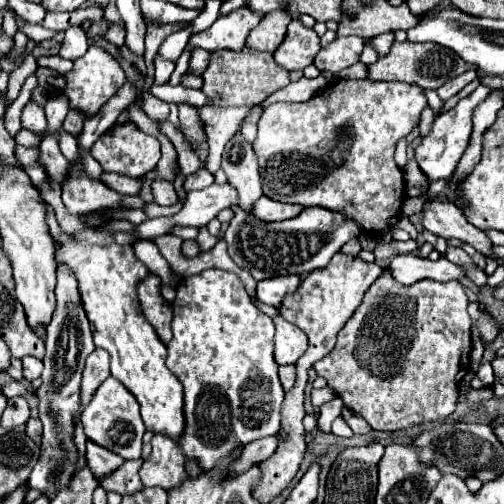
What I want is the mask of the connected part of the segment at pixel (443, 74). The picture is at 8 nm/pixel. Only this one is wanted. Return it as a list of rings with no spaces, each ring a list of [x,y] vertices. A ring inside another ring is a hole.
[[[393,41],[387,57],[381,57],[377,63],[367,67],[369,77],[375,81],[405,81],[423,89],[439,89],[443,83],[447,83],[447,79],[453,79],[469,69],[473,69],[473,65],[467,65],[457,53],[451,53],[451,49],[443,49],[443,45],[411,41]]]

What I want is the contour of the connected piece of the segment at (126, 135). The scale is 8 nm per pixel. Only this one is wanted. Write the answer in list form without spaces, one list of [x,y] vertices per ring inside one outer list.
[[[127,121],[127,123],[115,123],[107,133],[103,133],[103,137],[99,137],[99,141],[95,141],[95,145],[91,147],[91,155],[95,161],[99,161],[99,165],[107,173],[143,177],[161,159],[161,145],[157,137],[143,133],[133,121]]]

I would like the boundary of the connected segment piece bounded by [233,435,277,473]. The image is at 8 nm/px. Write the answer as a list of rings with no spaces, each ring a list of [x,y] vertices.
[[[275,435],[265,437],[265,439],[259,439],[259,441],[253,441],[251,445],[245,445],[243,455],[241,455],[241,459],[235,463],[233,469],[235,469],[237,473],[241,473],[241,471],[245,471],[249,465],[265,461],[267,457],[271,457],[271,453],[275,453],[275,445],[277,445]]]

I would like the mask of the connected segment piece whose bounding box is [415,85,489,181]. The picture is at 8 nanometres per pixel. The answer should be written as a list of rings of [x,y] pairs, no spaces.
[[[479,85],[469,97],[461,99],[451,111],[441,113],[441,115],[435,119],[435,123],[433,123],[433,127],[431,127],[431,133],[429,133],[425,139],[421,139],[421,143],[419,143],[419,147],[417,147],[417,151],[415,151],[415,159],[417,159],[419,167],[421,167],[421,171],[423,171],[431,181],[447,179],[447,177],[453,175],[453,171],[455,171],[455,167],[457,167],[461,155],[465,153],[465,149],[467,149],[469,143],[471,143],[473,113],[475,113],[477,105],[487,99],[487,95],[489,95],[489,89],[483,87],[483,85]]]

